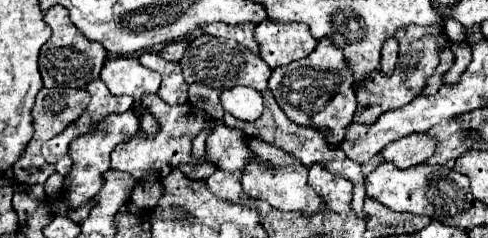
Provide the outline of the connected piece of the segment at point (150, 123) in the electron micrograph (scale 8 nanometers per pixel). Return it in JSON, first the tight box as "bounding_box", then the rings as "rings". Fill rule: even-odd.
{"bounding_box":[140,110,160,136],"rings":[[[144,110],[144,114],[140,116],[140,134],[142,134],[142,136],[156,134],[156,128],[160,128],[160,126],[156,124],[156,118]]]}

